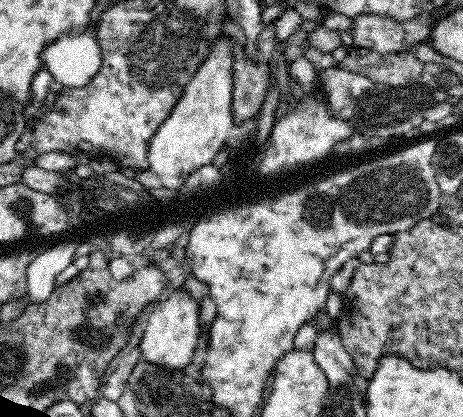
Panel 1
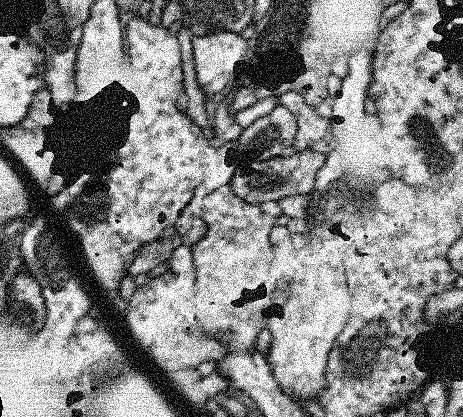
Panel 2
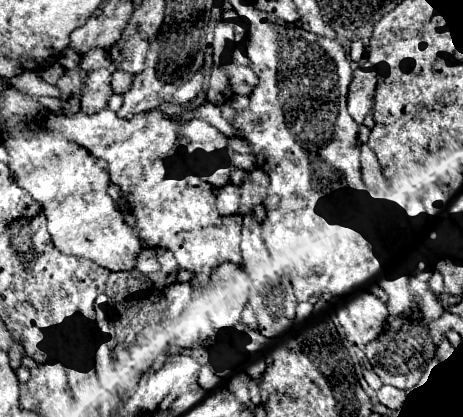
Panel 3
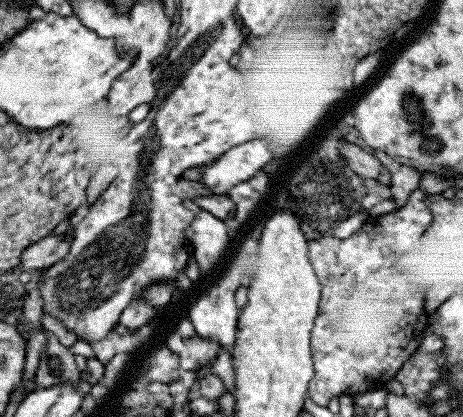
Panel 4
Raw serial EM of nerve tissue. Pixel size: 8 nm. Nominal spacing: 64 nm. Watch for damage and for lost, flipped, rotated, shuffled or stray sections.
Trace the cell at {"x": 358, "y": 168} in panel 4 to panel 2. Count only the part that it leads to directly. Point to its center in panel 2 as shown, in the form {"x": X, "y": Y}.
{"x": 395, "y": 195}

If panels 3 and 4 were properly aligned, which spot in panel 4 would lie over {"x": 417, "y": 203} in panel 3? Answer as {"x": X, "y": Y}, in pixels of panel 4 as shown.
{"x": 129, "y": 117}

